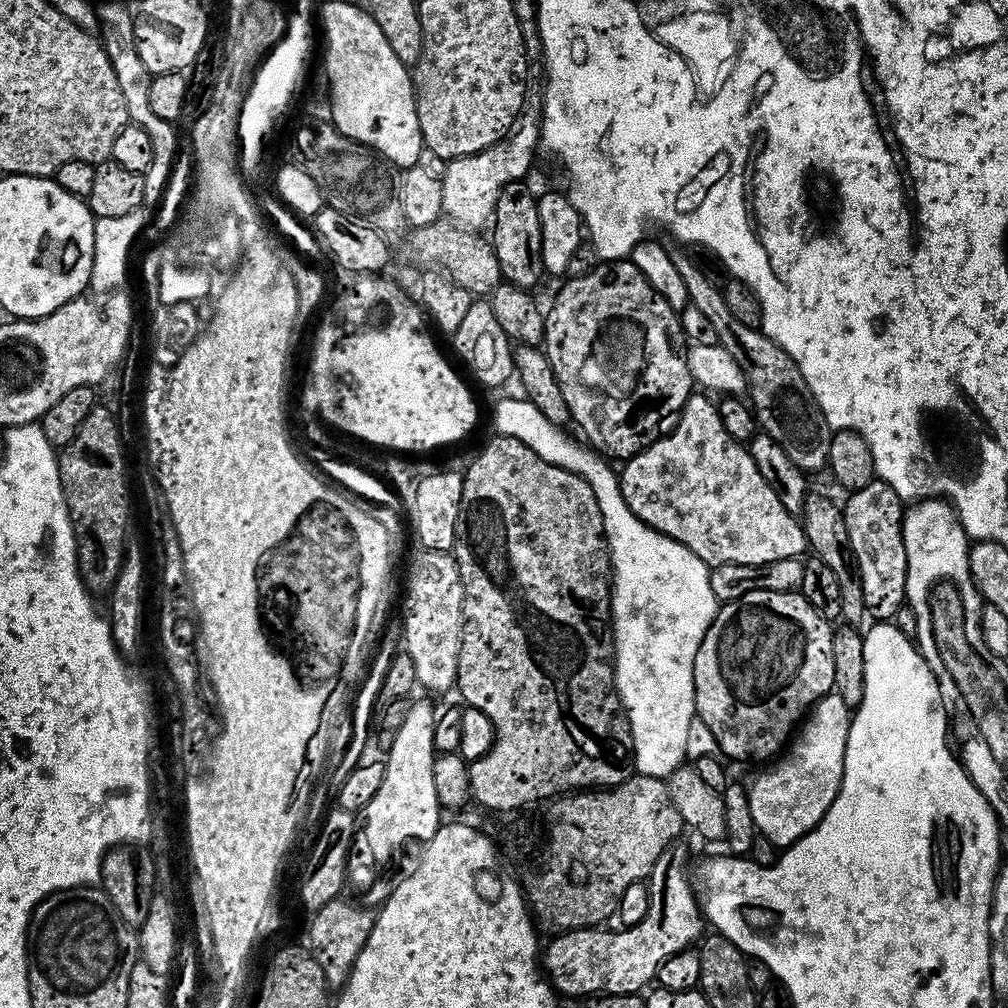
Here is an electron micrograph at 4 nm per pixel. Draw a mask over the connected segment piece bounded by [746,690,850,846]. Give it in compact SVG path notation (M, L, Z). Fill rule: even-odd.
M835 690L829 692L809 711L802 727L795 733L791 747L768 766L773 768L758 773L752 785L747 785L750 814L754 814L759 835L775 846L793 844L816 826L826 810L830 810L844 777L849 723L850 709L846 702L838 698Z

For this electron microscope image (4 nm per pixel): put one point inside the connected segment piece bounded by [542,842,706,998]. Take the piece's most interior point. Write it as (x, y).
(571, 962)

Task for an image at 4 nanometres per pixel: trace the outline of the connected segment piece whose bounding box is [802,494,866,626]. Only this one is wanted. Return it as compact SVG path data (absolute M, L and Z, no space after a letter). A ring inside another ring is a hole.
M809 494L804 499L802 523L811 555L817 560L826 562L826 566L830 566L834 578L838 578L840 616L853 626L863 625L863 620L866 620L866 609L862 594L862 578L856 565L854 550L850 546L850 534L846 534L843 507L839 503L835 504L828 496Z

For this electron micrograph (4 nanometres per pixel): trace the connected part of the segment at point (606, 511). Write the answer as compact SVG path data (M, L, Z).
M508 396L505 400L500 400L496 404L496 409L492 412L492 420L496 423L495 431L501 436L509 436L510 438L518 438L518 442L522 442L526 446L530 446L530 450L534 450L534 454L538 454L538 458L542 458L547 464L553 464L559 468L570 470L574 474L578 474L587 484L594 490L594 498L598 498L598 510L602 510L602 522L604 523L604 537L608 539L608 554L612 557L612 619L610 627L612 630L612 642L614 645L614 671L616 673L616 692L620 695L620 701L624 704L624 711L628 713L628 721L630 722L630 730L634 738L634 758L636 759L636 772L641 776L653 776L659 780L672 775L677 768L685 763L684 755L688 752L688 735L692 732L692 720L697 719L696 703L694 702L694 662L691 656L698 654L702 646L702 638L706 634L706 630L710 626L710 622L714 622L716 617L716 609L718 602L714 598L714 590L710 590L710 568L709 565L702 562L702 558L698 558L698 554L694 554L686 546L682 546L682 542L678 542L674 538L670 538L666 534L662 534L658 530L654 530L649 524L643 524L636 517L634 510L630 510L630 506L626 504L622 498L622 490L620 489L620 477L617 469L605 457L598 452L583 446L568 438L567 431L563 427L558 427L552 422L547 421L542 416L542 412L537 406L531 403L527 398L519 400L516 396Z

